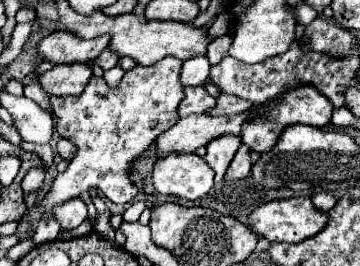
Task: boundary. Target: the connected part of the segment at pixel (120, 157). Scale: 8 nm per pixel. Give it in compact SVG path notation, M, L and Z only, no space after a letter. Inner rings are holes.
M165 57L155 65L137 65L125 71L117 87L109 87L105 79L91 77L85 91L79 97L55 97L49 95L51 109L57 117L57 133L77 145L77 155L69 163L65 173L59 173L53 181L53 189L47 193L45 201L35 205L35 209L25 215L17 235L21 239L33 237L39 217L45 209L79 197L83 191L101 189L105 199L115 205L131 203L137 195L137 185L131 181L133 161L151 155L151 145L157 143L159 133L167 131L175 121L179 121L177 107L183 101L183 85L179 81L183 61L177 57ZM155 95L155 101L145 101Z

